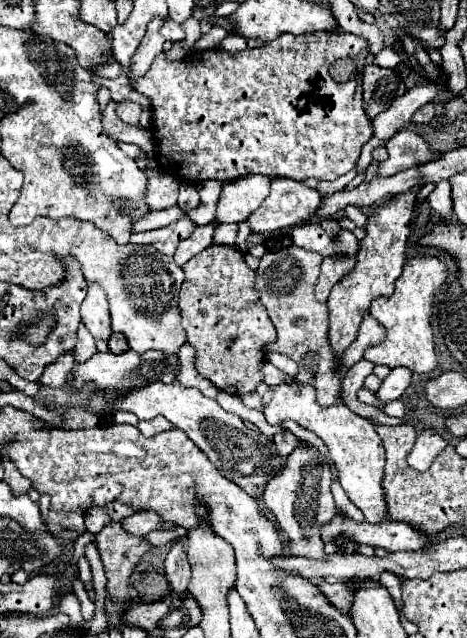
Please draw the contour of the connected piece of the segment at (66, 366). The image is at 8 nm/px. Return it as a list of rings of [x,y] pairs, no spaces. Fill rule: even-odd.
[[[65,352],[55,362],[45,366],[45,372],[41,374],[41,378],[37,382],[43,388],[49,386],[49,388],[63,388],[65,390],[69,386],[67,374],[73,370],[73,364],[75,364],[75,354],[73,352]]]

